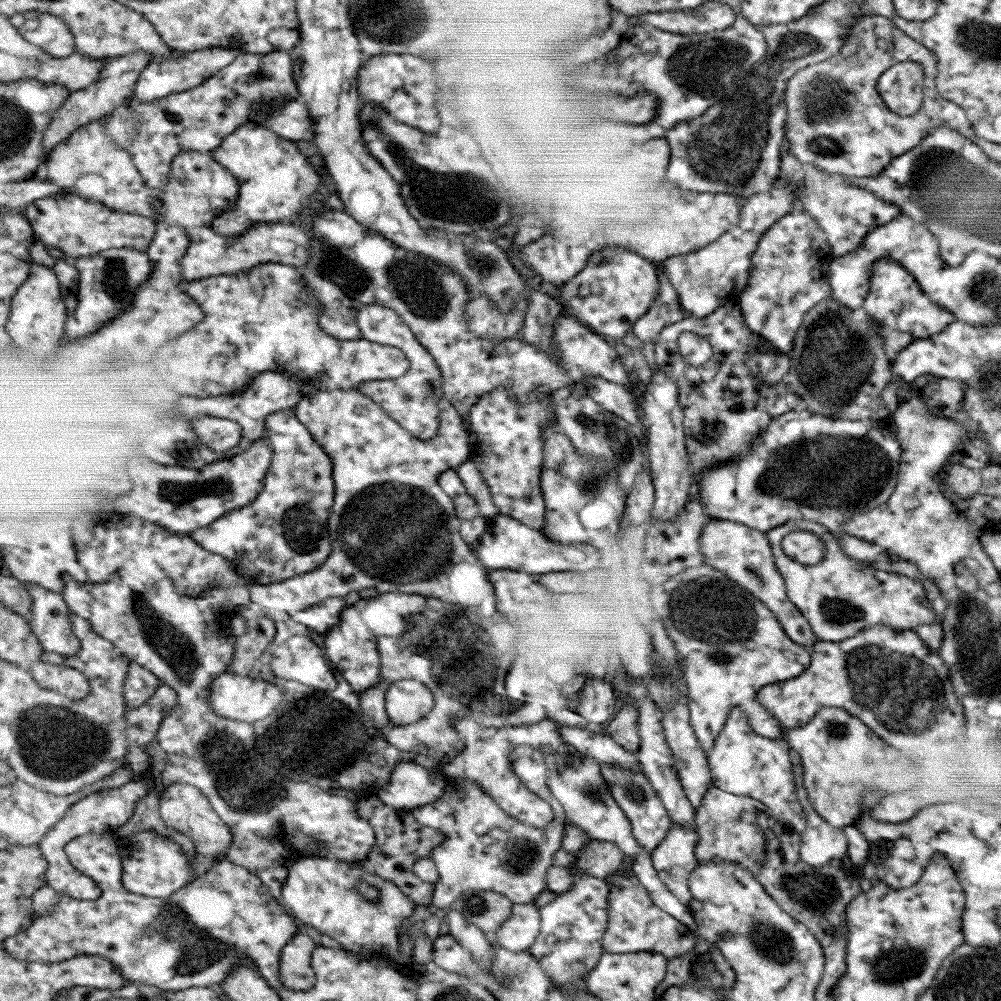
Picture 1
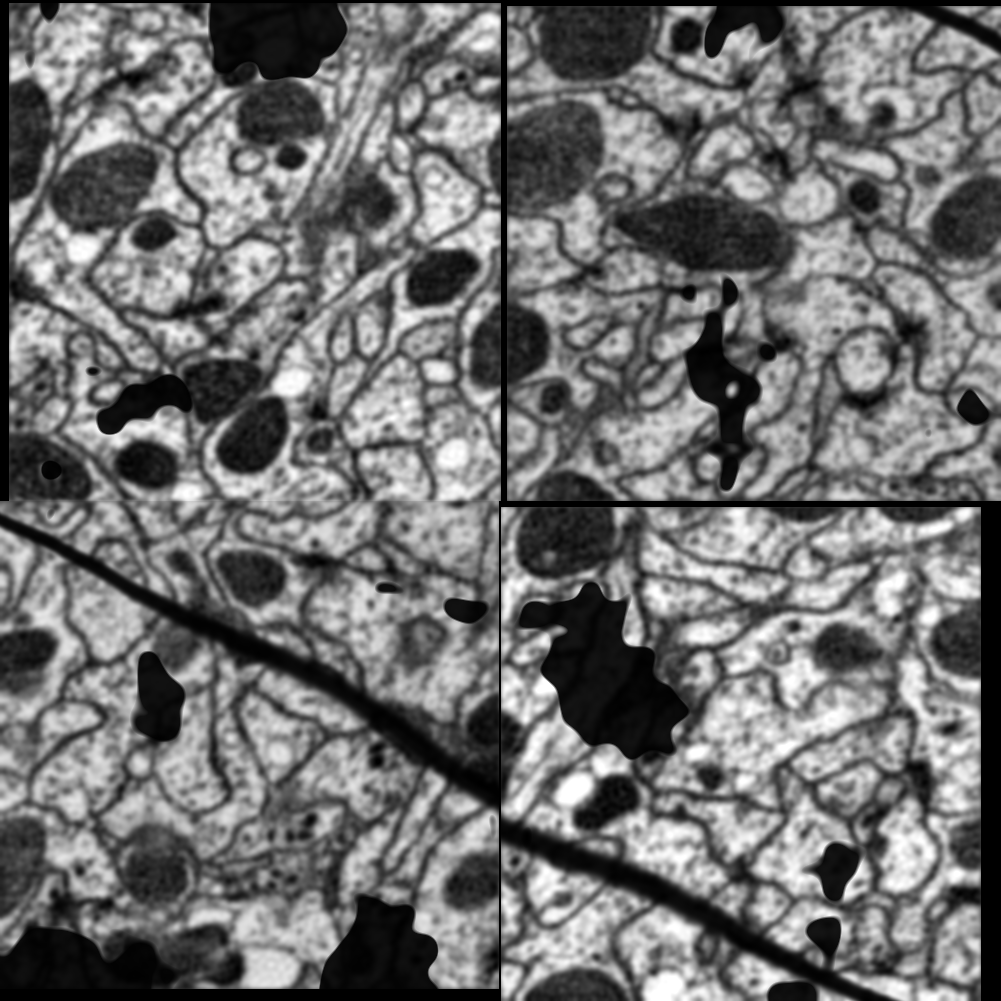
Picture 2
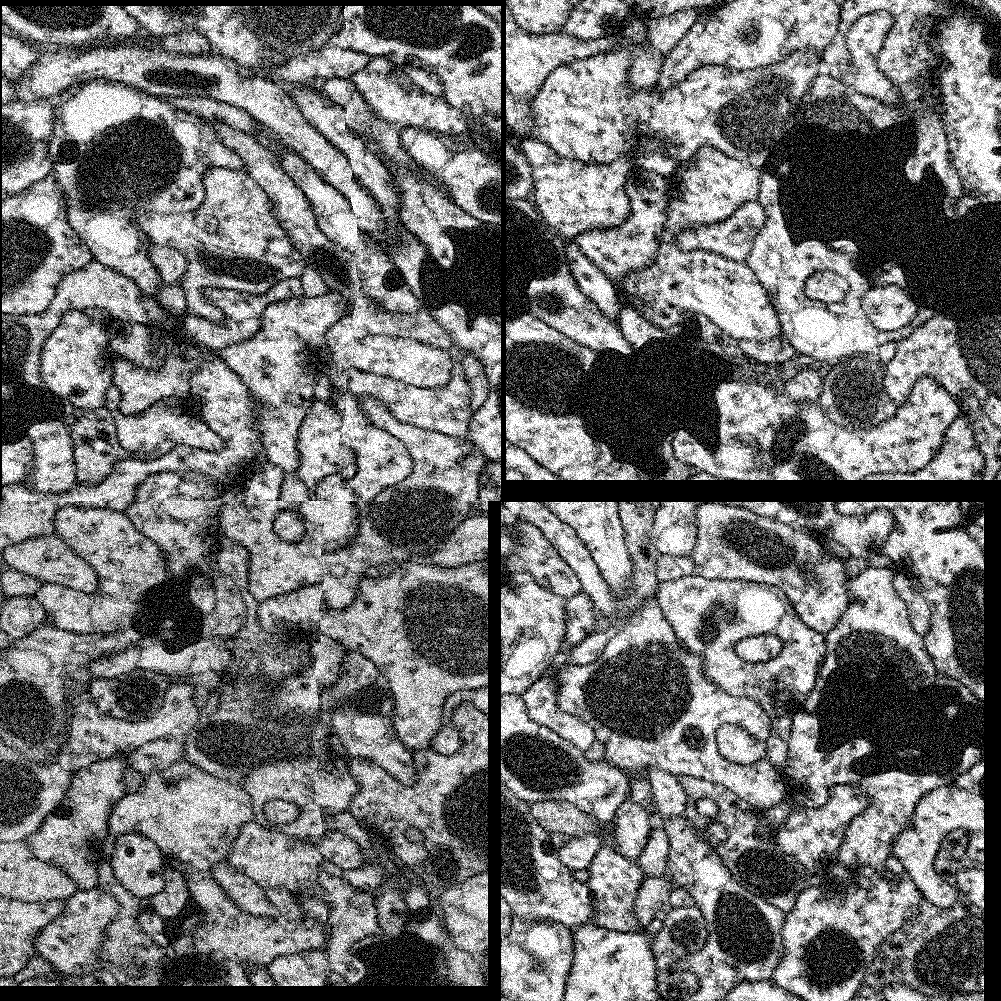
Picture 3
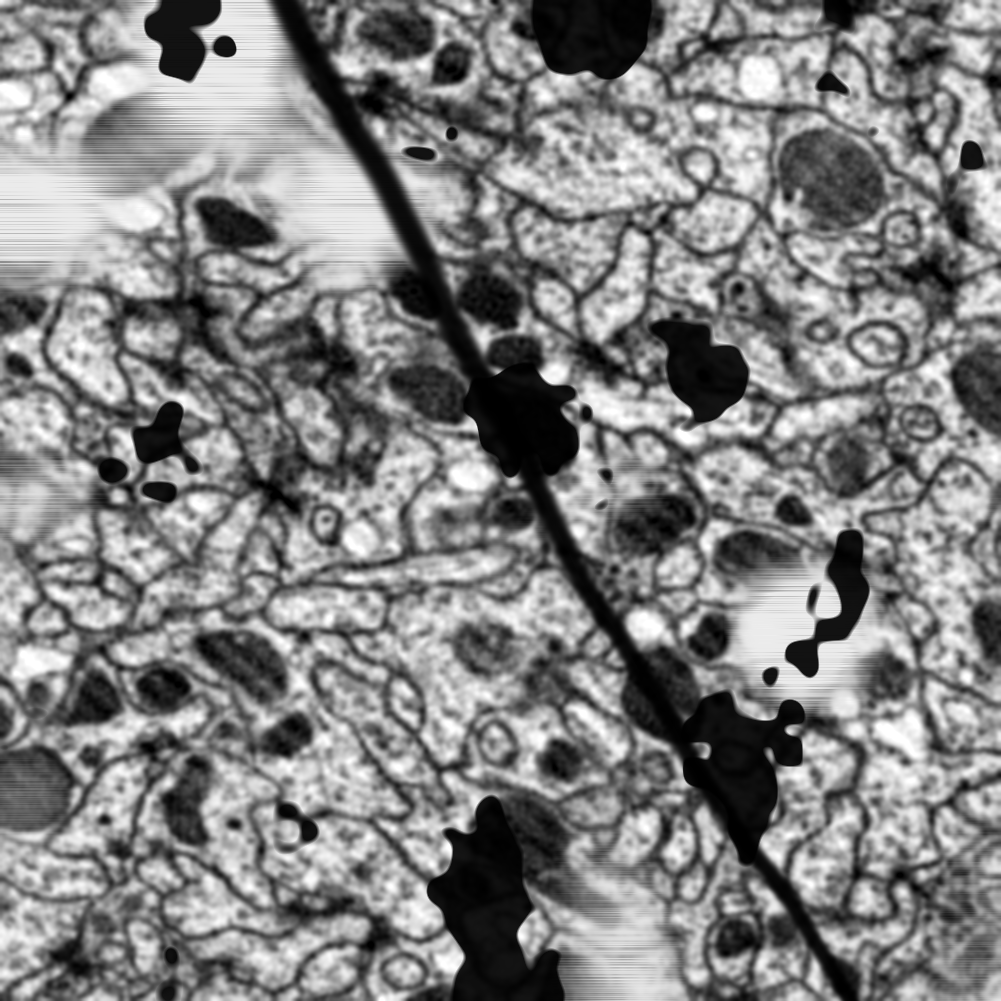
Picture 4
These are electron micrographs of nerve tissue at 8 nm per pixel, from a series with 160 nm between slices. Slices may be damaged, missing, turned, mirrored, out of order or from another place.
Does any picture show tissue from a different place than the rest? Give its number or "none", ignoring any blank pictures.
none

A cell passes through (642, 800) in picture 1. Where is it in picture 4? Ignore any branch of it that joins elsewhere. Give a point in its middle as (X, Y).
(678, 854)

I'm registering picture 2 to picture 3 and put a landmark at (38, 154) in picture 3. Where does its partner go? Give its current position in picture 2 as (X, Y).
(939, 647)

